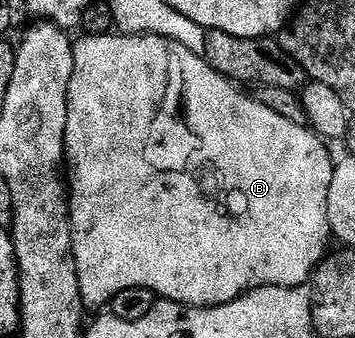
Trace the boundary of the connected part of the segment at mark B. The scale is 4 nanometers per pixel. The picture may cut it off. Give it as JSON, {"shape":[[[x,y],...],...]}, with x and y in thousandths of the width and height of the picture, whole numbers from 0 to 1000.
{"shape":[[[304,101],[299,107],[237,104],[234,118],[208,121],[211,157],[206,160],[206,231],[194,243],[194,290],[189,293],[189,358],[183,361],[183,497],[194,512],[194,601],[200,607],[200,737],[211,754],[217,787],[217,822],[223,855],[234,873],[237,902],[248,914],[279,911],[310,902],[313,885],[341,858],[363,858],[363,846],[397,846],[431,858],[439,879],[462,888],[485,888],[501,899],[530,899],[538,911],[597,911],[656,893],[679,882],[693,864],[710,864],[746,846],[803,846],[806,852],[837,852],[862,843],[885,820],[887,796],[924,754],[921,719],[935,719],[938,701],[927,669],[927,538],[938,538],[938,503],[946,476],[932,473],[921,453],[924,429],[901,405],[876,388],[873,376],[814,361],[814,349],[792,349],[792,337],[769,337],[758,314],[735,314],[715,281],[676,266],[654,240],[620,225],[600,210],[572,169],[544,160],[544,148],[521,148],[499,124],[487,124],[462,107],[361,107],[355,101]]]}

